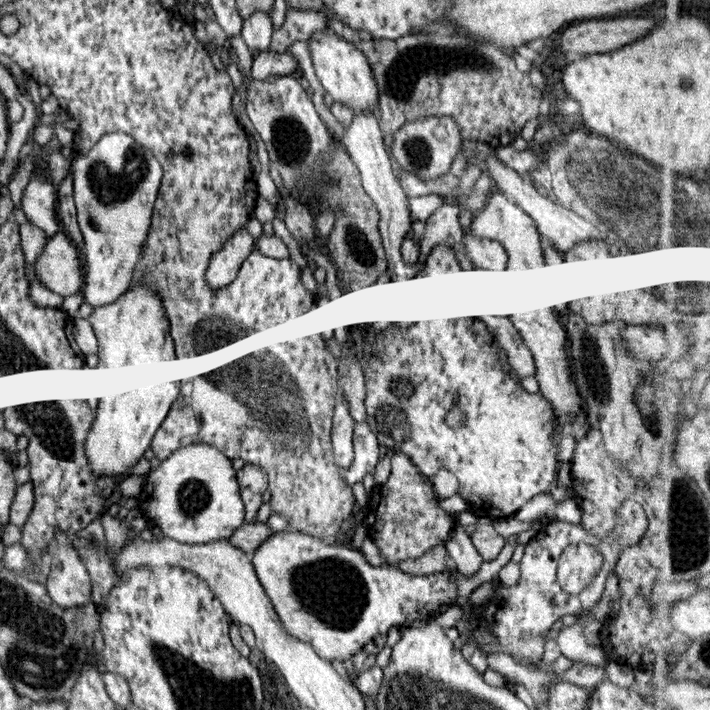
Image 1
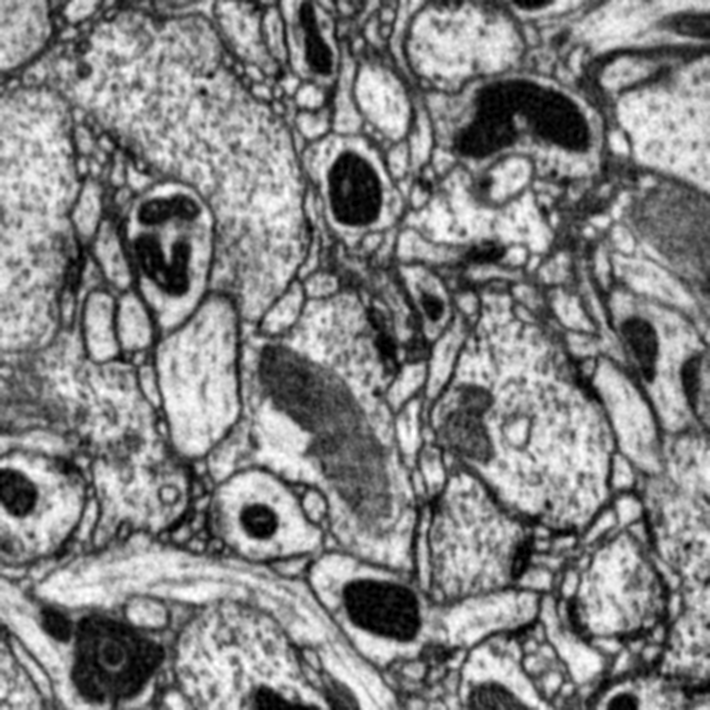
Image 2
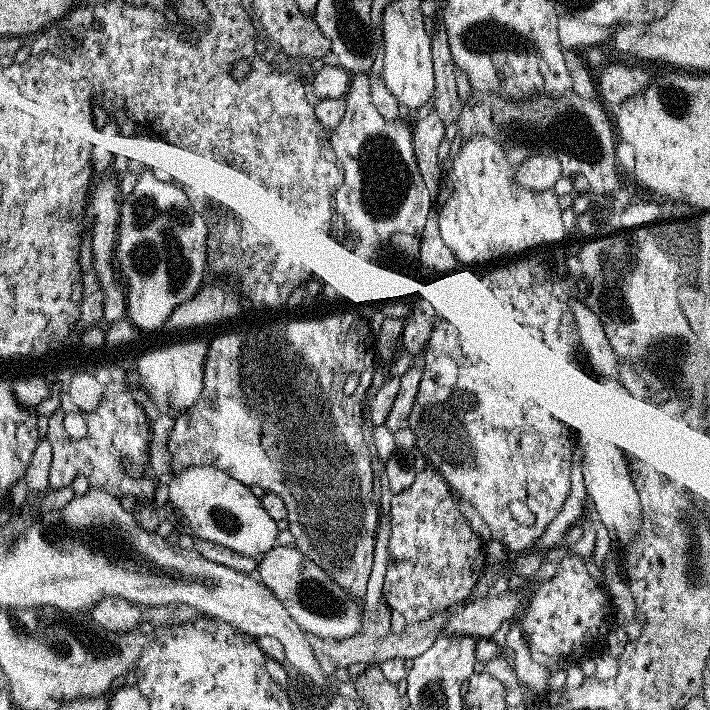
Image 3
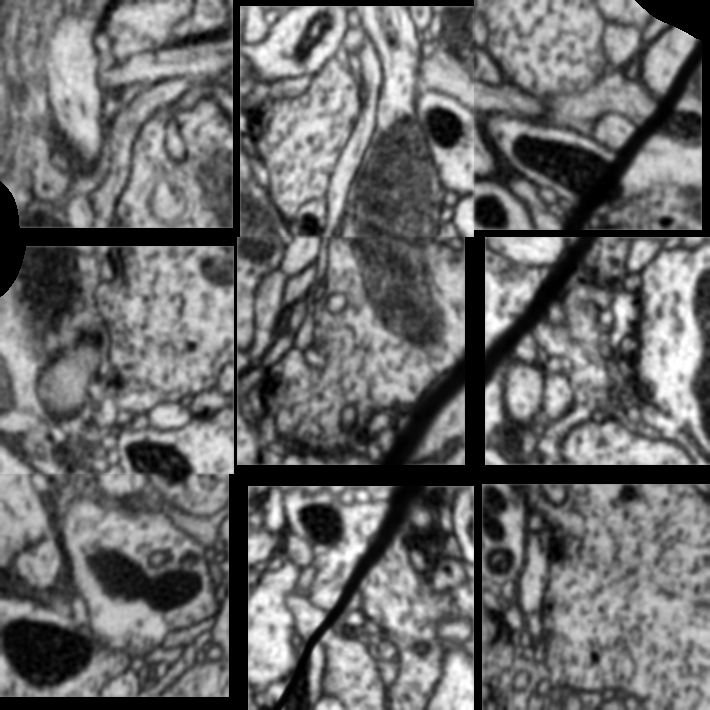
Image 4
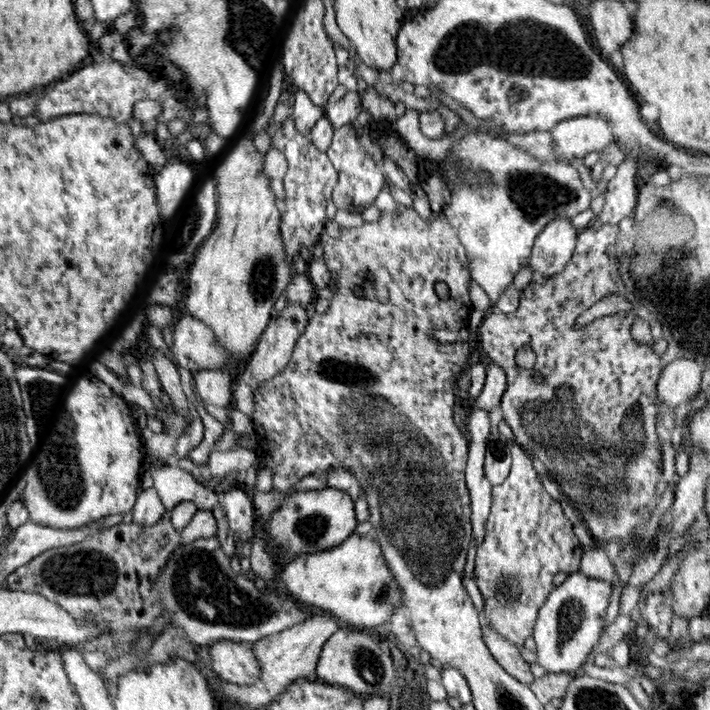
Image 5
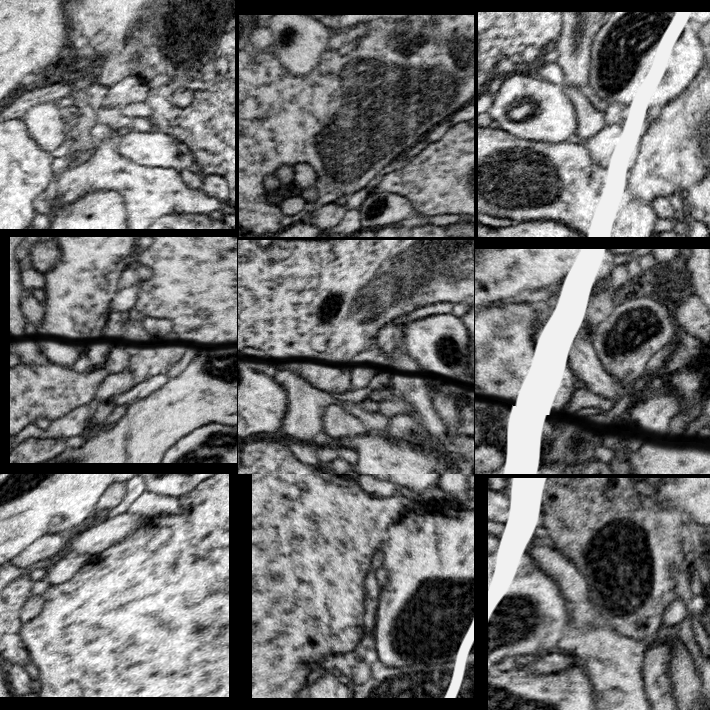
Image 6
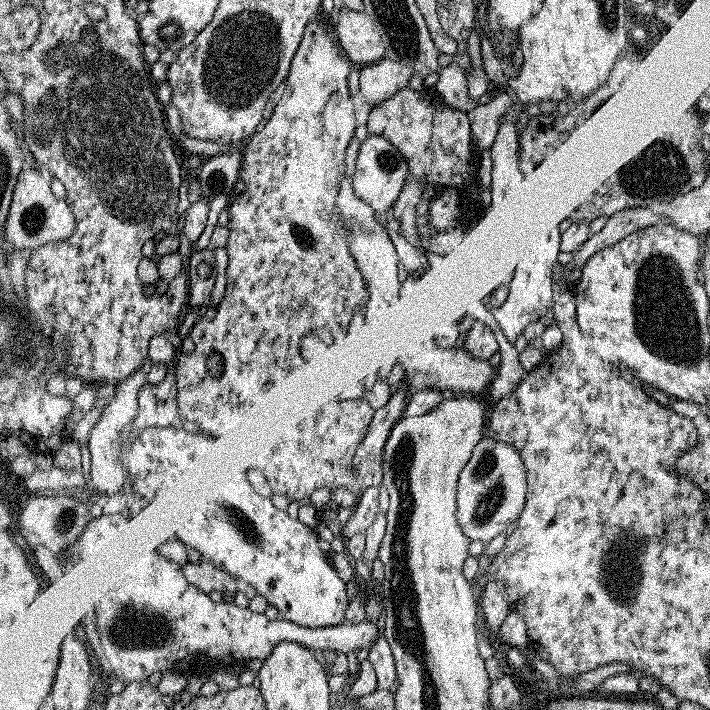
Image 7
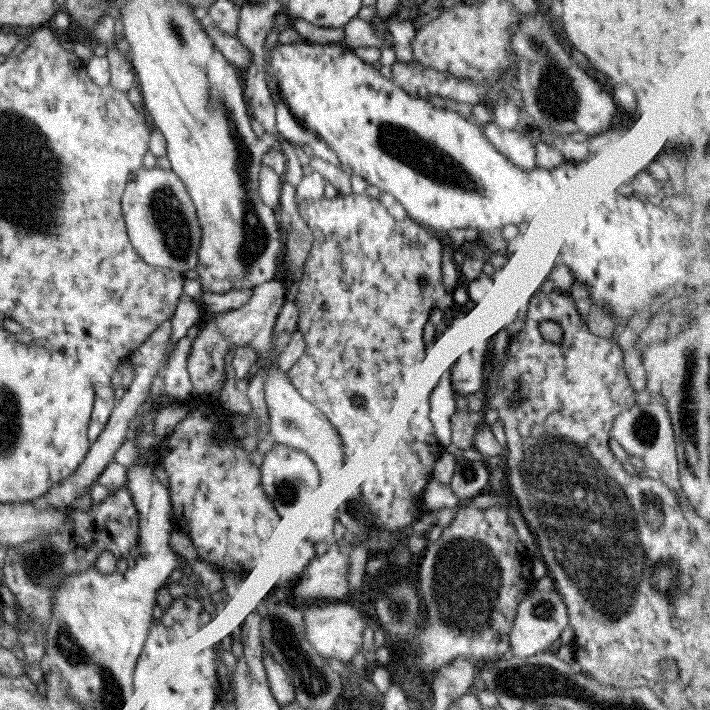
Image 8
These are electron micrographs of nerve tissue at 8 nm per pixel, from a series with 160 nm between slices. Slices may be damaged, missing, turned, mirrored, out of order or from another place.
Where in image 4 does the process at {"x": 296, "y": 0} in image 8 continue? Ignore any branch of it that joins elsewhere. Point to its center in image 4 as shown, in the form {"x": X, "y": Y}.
{"x": 258, "y": 650}

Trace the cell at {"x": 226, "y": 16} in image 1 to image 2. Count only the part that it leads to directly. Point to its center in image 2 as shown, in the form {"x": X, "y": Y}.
{"x": 274, "y": 26}

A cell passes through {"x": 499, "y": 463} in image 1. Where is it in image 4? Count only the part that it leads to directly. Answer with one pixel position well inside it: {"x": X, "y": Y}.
{"x": 192, "y": 272}

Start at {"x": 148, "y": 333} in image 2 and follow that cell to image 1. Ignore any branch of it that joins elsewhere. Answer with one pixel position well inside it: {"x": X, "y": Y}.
{"x": 61, "y": 269}

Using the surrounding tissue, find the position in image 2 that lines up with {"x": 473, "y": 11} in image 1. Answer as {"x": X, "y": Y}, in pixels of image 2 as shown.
{"x": 521, "y": 46}

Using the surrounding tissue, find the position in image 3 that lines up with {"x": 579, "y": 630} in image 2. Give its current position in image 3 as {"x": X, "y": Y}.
{"x": 518, "y": 647}

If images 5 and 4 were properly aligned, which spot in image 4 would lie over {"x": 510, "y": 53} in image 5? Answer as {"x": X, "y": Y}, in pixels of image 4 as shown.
{"x": 129, "y": 574}

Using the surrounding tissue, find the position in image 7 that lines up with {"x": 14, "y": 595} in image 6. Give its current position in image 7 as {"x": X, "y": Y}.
{"x": 533, "y": 670}

